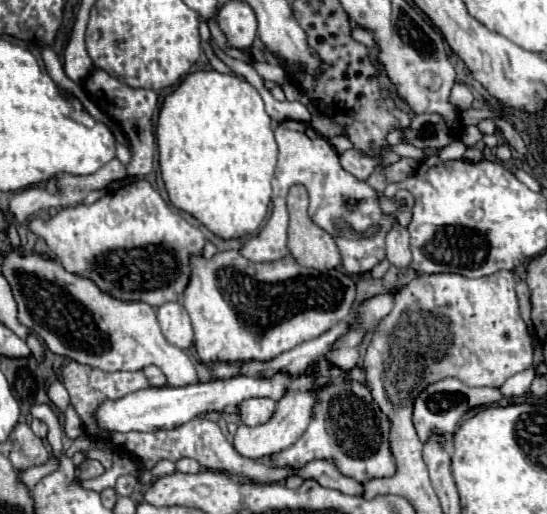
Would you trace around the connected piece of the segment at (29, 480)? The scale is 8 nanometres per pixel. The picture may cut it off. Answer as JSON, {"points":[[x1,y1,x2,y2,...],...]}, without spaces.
{"points":[[52,456,46,464,42,464,42,466,34,466,34,468,26,468,24,472,20,472,18,474,18,478,20,478,20,482,28,488,28,490,32,490,46,474,50,474,54,468,58,466,58,460]]}

